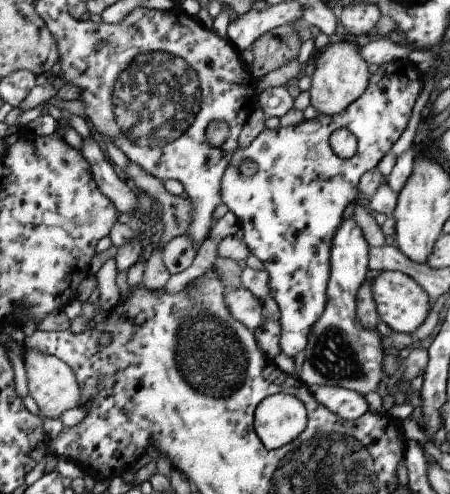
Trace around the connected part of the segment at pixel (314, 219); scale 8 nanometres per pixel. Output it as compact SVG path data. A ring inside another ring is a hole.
M407 59L403 60L395 60L387 63L382 63L378 65L376 71L369 76L367 85L363 90L363 93L355 101L352 101L343 111L339 113L333 114L332 116L326 116L325 114L319 114L312 119L305 120L303 119L298 124L287 127L278 127L275 130L270 130L268 128L263 128L262 131L247 145L245 148L235 148L235 151L232 151L231 159L223 172L223 175L220 179L220 203L223 204L229 211L233 212L233 215L237 218L238 226L242 229L243 238L242 240L245 242L247 249L250 251L251 255L254 255L264 265L264 270L268 273L269 280L269 297L272 297L275 300L275 303L278 305L278 309L280 311L280 332L278 335L278 349L283 355L287 357L293 358L297 351L303 351L305 344L307 343L307 336L309 330L312 328L313 323L318 320L318 317L321 315L323 311L325 300L326 300L326 283L328 280L328 273L330 268L330 245L333 234L338 230L338 225L342 222L341 213L343 213L343 209L349 205L349 203L355 203L355 198L357 197L357 182L359 181L359 177L365 173L365 171L369 171L369 169L373 169L377 162L385 153L389 151L389 148L395 141L399 135L401 135L402 131L405 129L405 125L407 125L407 120L409 119L409 115L411 115L411 107L413 107L413 102L417 99L417 95L419 95L422 89L422 73L413 63L409 62ZM337 128L345 128L348 129L356 139L356 150L355 155L352 155L350 158L339 159L337 155L333 153L333 150L329 147L329 136L333 131ZM245 158L250 158L253 163L255 163L255 167L257 168L257 172L255 175L251 177L244 177L240 175L237 170L239 162Z

